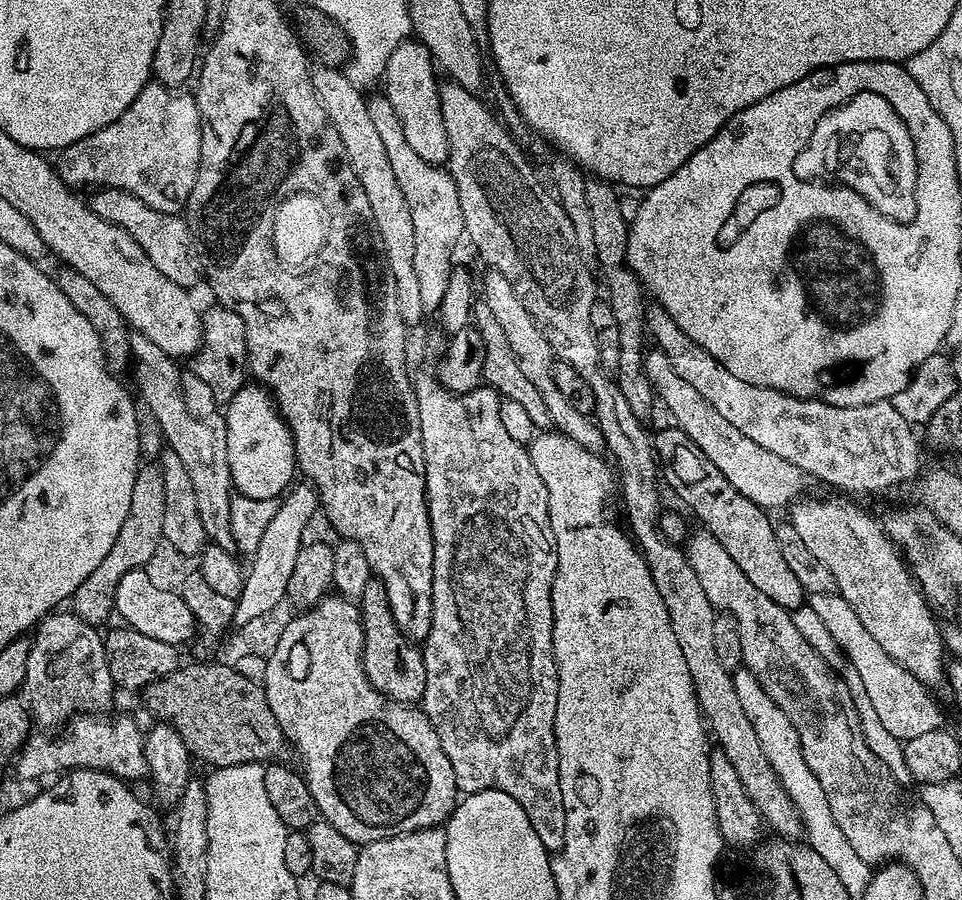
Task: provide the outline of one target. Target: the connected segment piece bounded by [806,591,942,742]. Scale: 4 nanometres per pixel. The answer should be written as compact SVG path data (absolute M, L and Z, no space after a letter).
M834 591L830 594L811 594L807 597L806 603L813 608L819 615L820 621L830 630L834 637L834 642L846 654L846 658L858 670L858 674L865 683L866 695L875 707L879 719L894 734L896 739L901 742L910 738L918 738L918 734L926 734L929 730L938 730L942 726L940 720L940 708L936 705L936 700L931 696L929 689L910 670L906 670L874 638L866 631L866 626L858 619L858 614L842 598L839 592Z

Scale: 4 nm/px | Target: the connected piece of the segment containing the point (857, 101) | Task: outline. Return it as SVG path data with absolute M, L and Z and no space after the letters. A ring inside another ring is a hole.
M860 88L860 92L848 92L840 104L832 104L832 108L824 108L820 116L816 116L816 124L812 124L812 132L808 132L808 140L804 140L802 150L796 152L796 172L800 176L826 176L834 174L860 192L864 192L870 200L876 202L886 214L894 218L908 220L914 210L918 210L916 192L921 188L922 176L914 154L912 129L909 121L900 118L900 108L884 96L884 92L872 92L872 88Z

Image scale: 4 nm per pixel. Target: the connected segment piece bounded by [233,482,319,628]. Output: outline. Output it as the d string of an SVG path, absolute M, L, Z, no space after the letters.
M307 482L295 483L285 496L281 499L278 512L274 514L274 519L266 526L266 531L262 534L261 545L258 546L252 555L251 566L248 566L242 594L236 601L235 606L235 618L233 625L235 627L242 627L246 622L250 622L251 619L269 611L278 602L287 599L288 588L290 584L291 575L294 574L295 559L298 558L298 550L303 544L303 532L309 521L311 521L318 512L319 497L316 495L315 488Z

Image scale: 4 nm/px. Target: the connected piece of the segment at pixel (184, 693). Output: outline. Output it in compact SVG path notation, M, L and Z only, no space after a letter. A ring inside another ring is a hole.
M217 662L218 664L188 664L177 667L166 678L158 682L150 682L142 690L144 704L156 715L157 721L174 726L186 742L189 752L197 761L212 764L213 769L239 764L259 764L276 762L286 749L286 741L282 734L282 726L278 726L278 718L274 718L274 710L270 710L270 702L266 702L266 694L261 681L246 678L235 666Z

